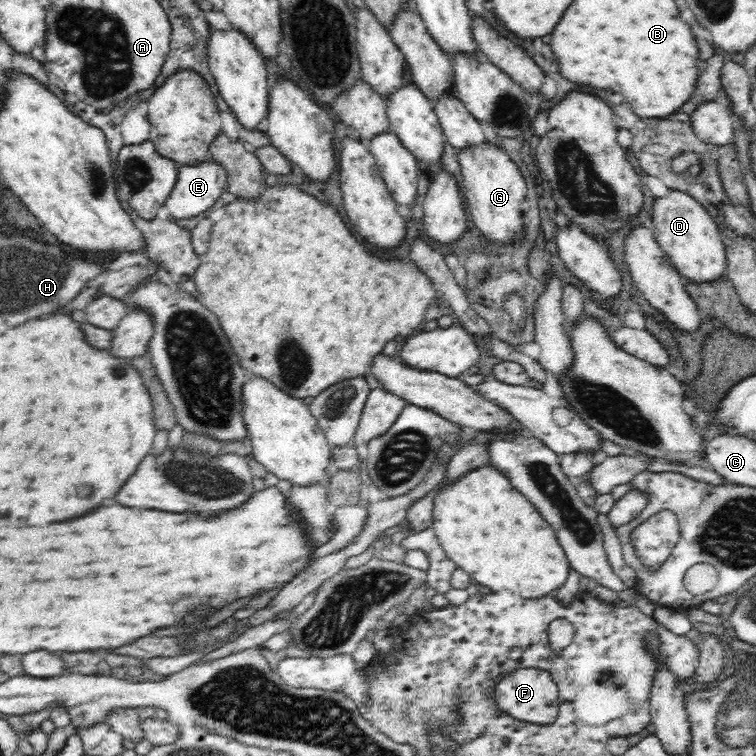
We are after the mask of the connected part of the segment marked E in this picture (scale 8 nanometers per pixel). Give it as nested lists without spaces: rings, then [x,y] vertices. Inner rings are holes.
[[[211,155],[200,162],[184,163],[179,171],[176,184],[165,200],[165,205],[174,218],[190,218],[208,210],[227,188],[229,173],[227,166]]]

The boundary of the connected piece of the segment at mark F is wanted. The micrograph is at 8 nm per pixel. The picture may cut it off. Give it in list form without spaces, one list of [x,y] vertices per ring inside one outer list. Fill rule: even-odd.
[[[541,668],[506,669],[491,680],[487,692],[490,692],[491,706],[498,715],[534,724],[548,724],[557,718],[559,687],[551,674]]]

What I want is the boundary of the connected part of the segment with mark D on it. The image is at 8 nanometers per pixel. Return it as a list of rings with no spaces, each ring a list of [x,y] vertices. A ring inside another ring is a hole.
[[[670,187],[666,196],[654,197],[652,208],[654,236],[684,278],[709,281],[725,274],[725,247],[719,224],[696,197]]]

